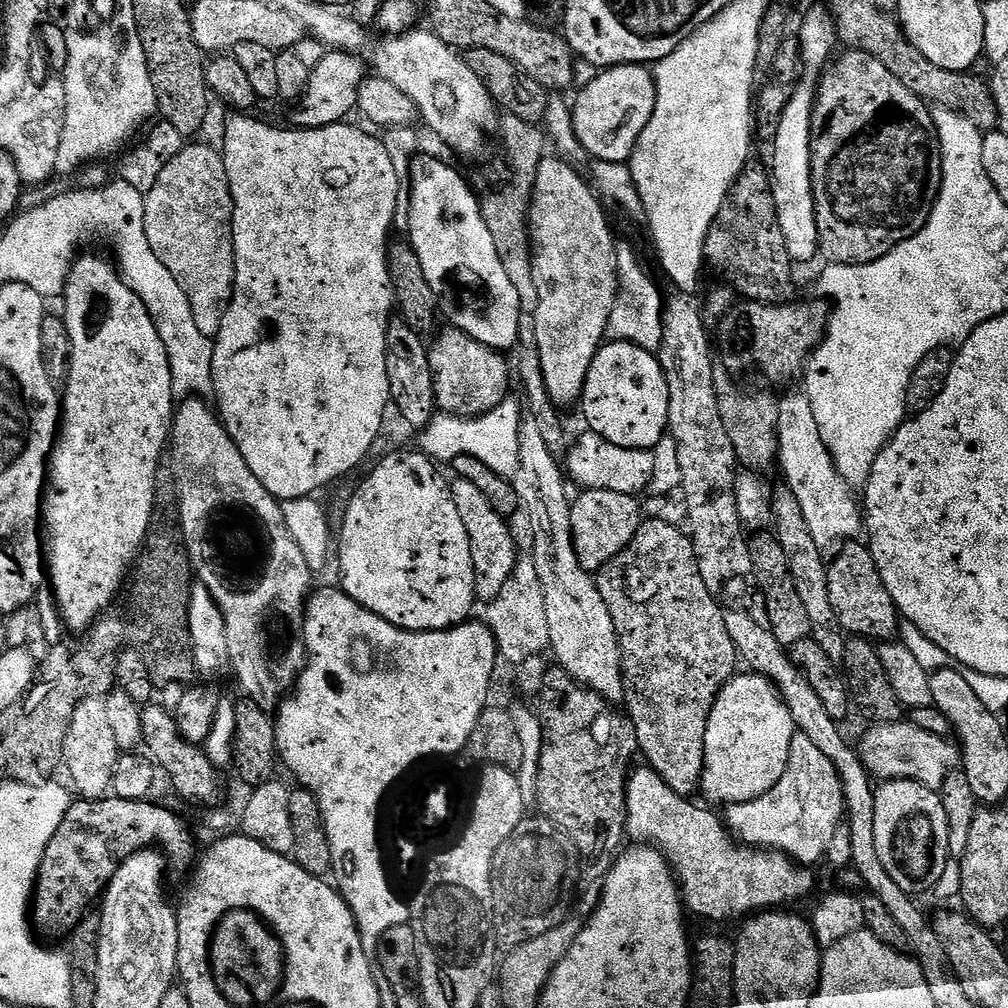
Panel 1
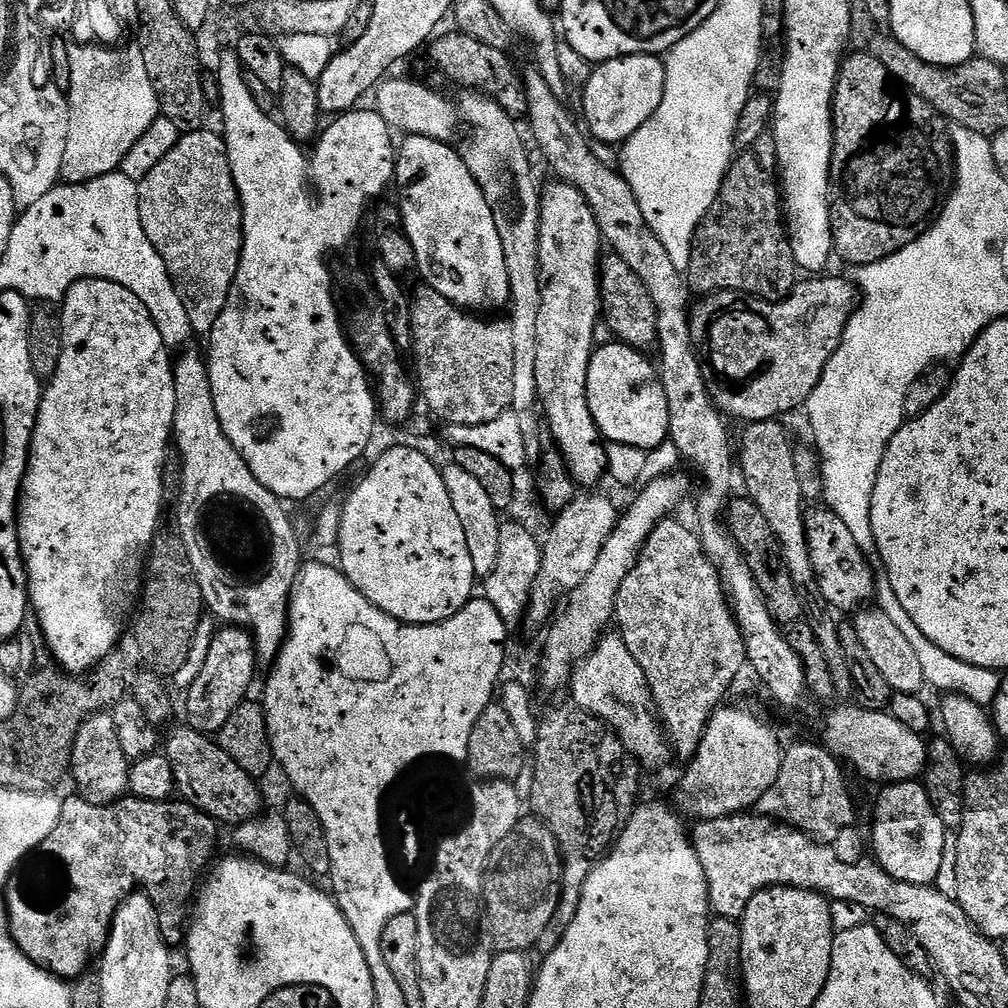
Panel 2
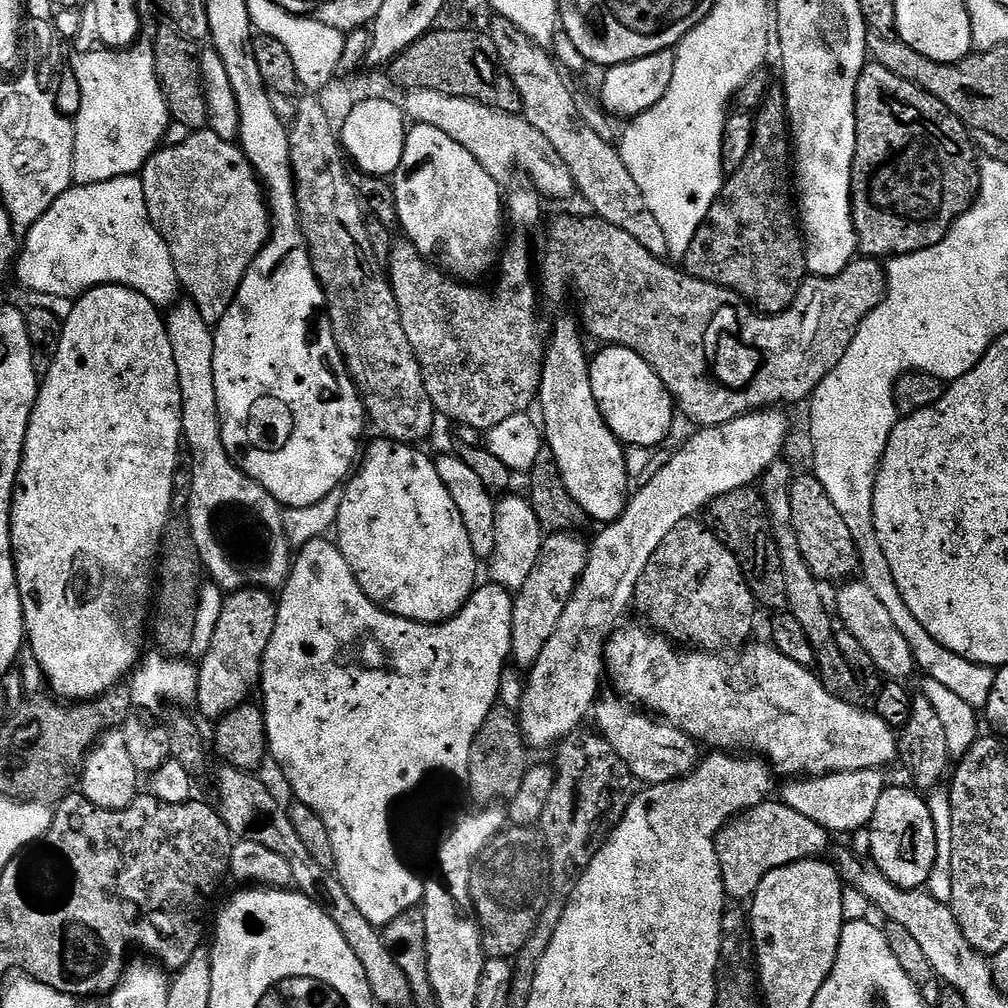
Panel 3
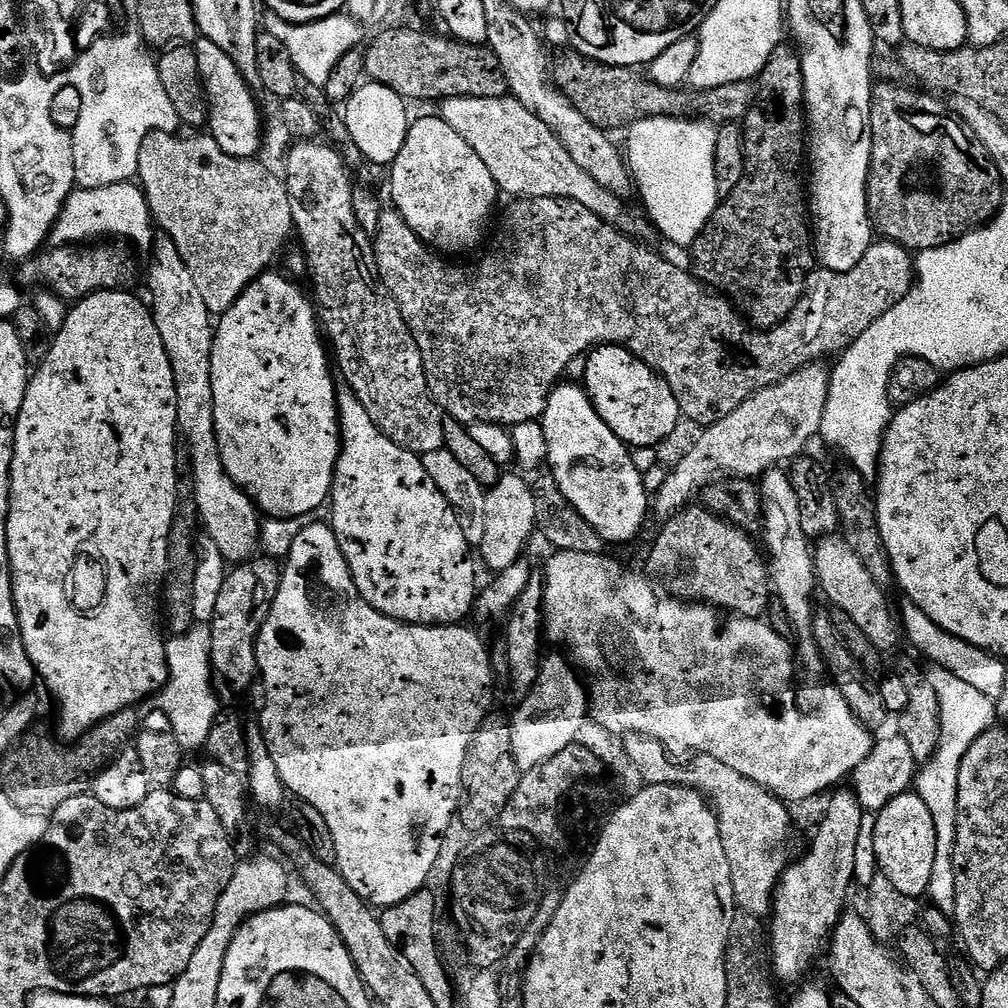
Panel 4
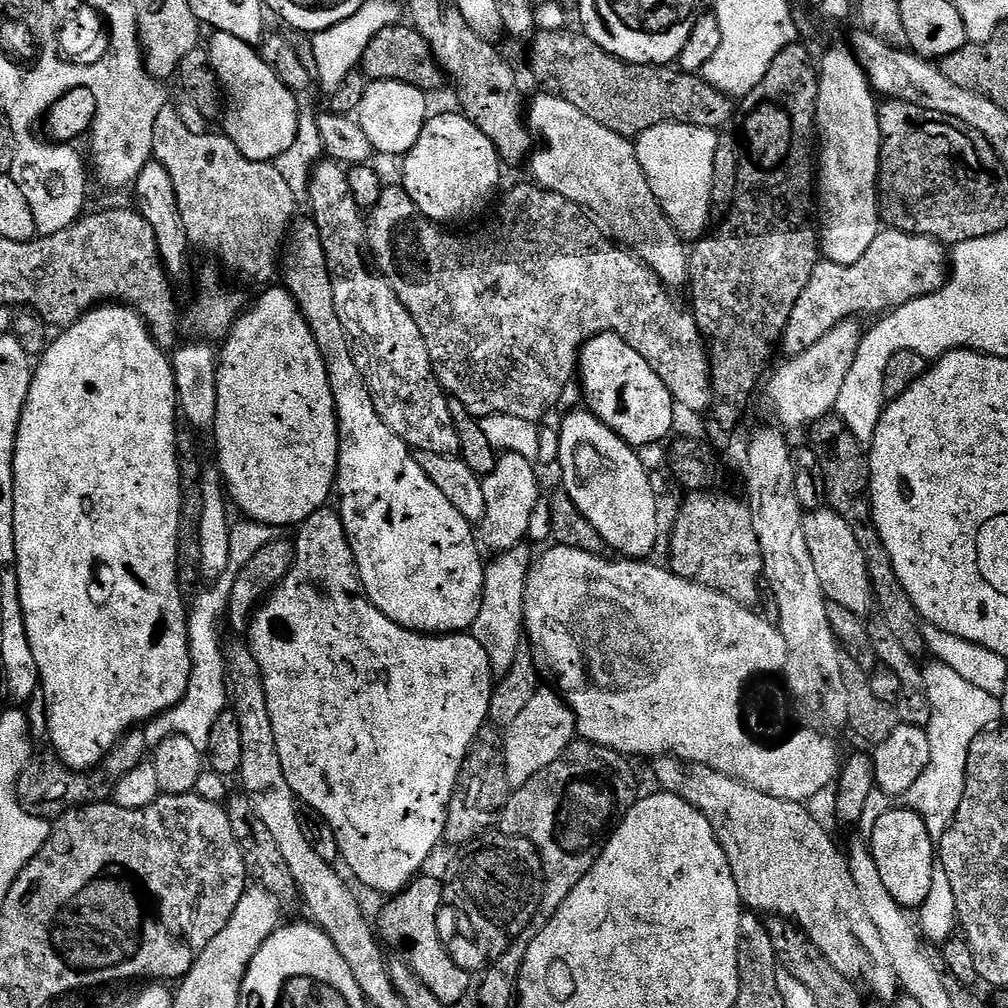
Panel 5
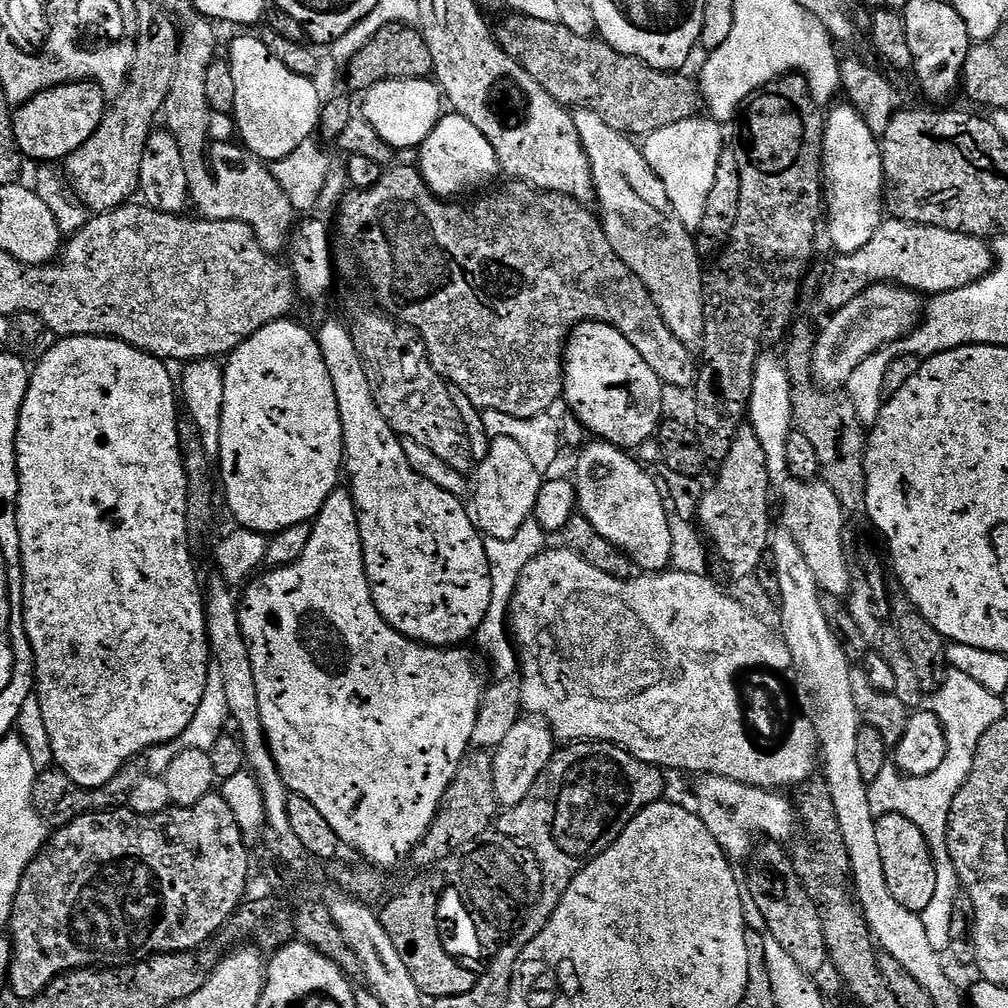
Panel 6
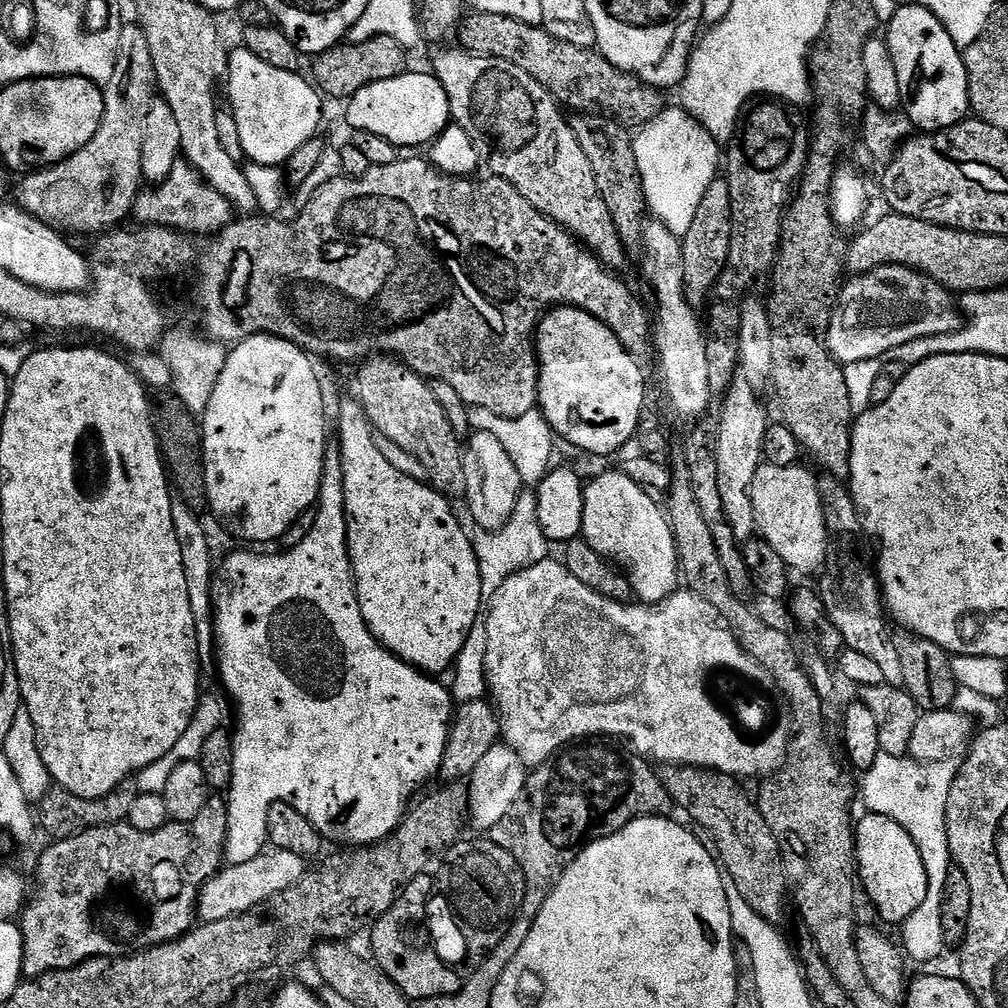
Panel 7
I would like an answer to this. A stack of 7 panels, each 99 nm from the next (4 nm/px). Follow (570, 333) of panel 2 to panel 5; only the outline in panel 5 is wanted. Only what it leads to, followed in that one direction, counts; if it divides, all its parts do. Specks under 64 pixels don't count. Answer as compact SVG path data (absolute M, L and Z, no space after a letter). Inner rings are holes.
M581 410L572 412L561 424L560 454L558 469L564 475L563 491L578 506L578 510L602 534L613 553L624 558L644 560L656 548L656 539L660 536L660 512L656 509L658 494L652 488L652 476L642 466L637 449L628 444L619 434L612 432L601 422L593 412Z

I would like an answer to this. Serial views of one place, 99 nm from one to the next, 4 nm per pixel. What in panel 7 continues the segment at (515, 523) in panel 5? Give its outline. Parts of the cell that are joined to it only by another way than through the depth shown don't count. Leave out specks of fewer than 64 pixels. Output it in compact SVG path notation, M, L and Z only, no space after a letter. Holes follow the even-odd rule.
M473 431L464 452L464 492L468 495L468 512L477 529L498 532L506 526L518 504L522 483L510 455L494 435Z

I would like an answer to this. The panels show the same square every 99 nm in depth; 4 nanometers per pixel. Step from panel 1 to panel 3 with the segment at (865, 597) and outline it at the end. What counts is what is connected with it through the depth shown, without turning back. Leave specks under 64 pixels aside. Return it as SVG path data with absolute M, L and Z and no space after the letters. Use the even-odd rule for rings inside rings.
M815 474L807 475L797 475L790 490L790 514L794 534L798 538L798 550L802 550L802 558L806 558L806 566L817 580L851 581L855 577L852 575L860 572L860 555L854 546L854 538L850 535L842 514L838 514L834 502L830 502L826 486L818 482Z

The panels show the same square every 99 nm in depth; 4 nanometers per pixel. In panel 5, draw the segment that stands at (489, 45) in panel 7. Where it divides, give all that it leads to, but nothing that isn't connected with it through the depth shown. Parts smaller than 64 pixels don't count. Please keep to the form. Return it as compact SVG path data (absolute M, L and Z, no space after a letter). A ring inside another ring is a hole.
M537 31L527 45L528 68L532 71L533 78L544 87L541 89L547 95L562 98L570 102L570 106L578 106L578 110L582 110L586 118L594 118L594 122L606 126L606 130L614 130L614 134L619 136L635 138L646 130L663 124L693 124L695 128L724 130L720 128L726 127L731 120L733 123L733 97L710 86L703 75L673 70L668 66L631 64L610 55L602 46L598 46L579 31L576 31L577 33L570 31Z

